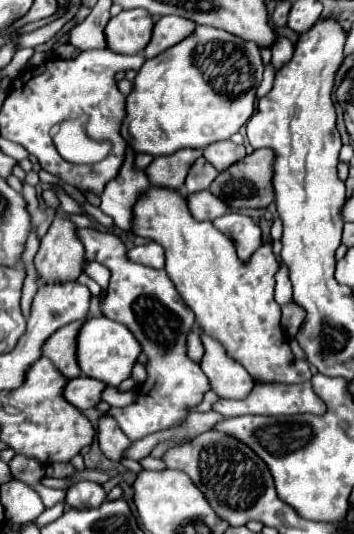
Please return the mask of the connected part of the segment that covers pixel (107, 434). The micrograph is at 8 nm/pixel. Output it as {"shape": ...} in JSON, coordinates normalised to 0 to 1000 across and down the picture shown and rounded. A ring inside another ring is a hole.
{"shape":[[[291,777],[280,785],[274,826],[280,826],[280,837],[297,848],[297,856],[314,863],[331,863],[331,867],[353,856],[353,845],[370,837],[370,826],[342,811],[331,792],[302,777]]]}

